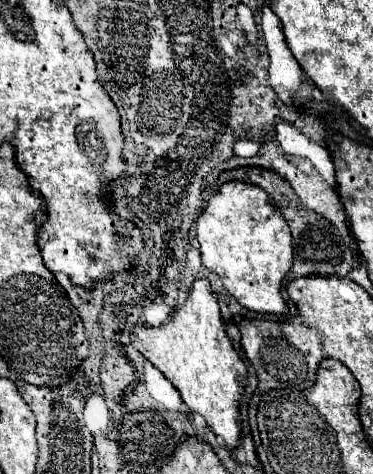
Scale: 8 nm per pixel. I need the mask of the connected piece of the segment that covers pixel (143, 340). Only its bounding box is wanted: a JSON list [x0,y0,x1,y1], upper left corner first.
[132,278,246,450]

